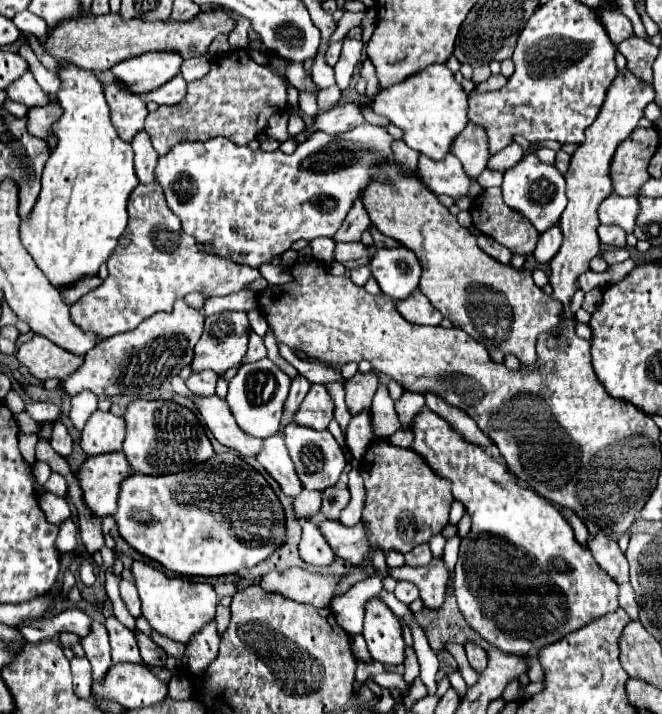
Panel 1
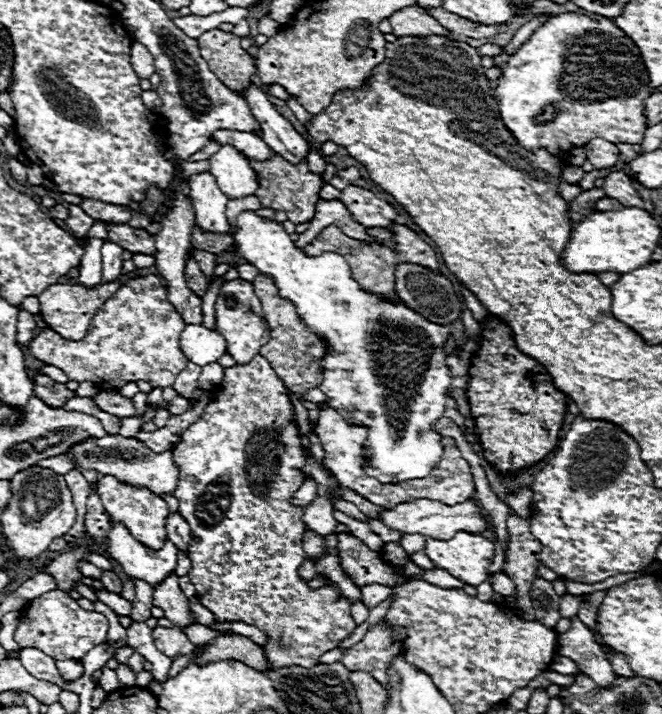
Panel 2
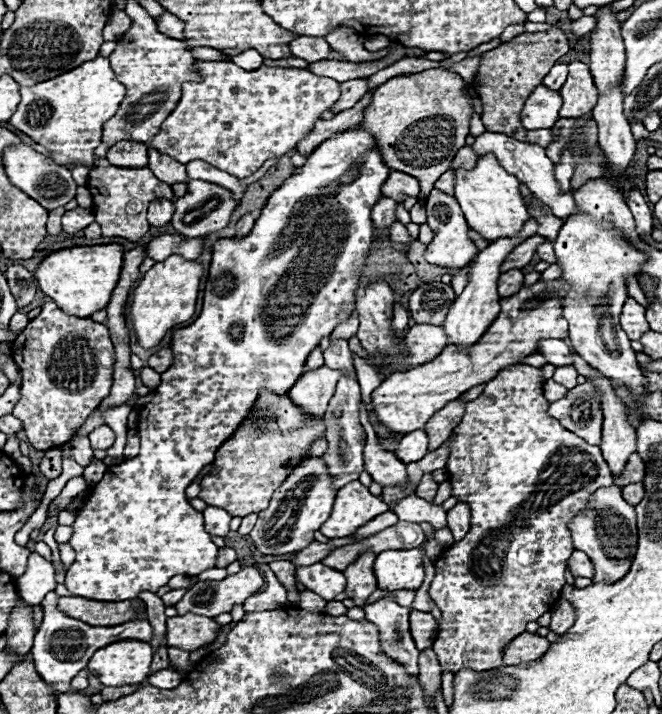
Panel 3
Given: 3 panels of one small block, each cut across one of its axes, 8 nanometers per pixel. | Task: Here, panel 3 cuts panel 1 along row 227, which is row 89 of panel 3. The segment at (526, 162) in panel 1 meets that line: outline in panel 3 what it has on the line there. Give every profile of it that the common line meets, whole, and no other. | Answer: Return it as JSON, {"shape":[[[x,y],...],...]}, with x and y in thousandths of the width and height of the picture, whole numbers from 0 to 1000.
{"shape":[[[822,118],[810,120],[785,157],[789,176],[795,182],[834,179],[840,174],[840,168],[846,165],[843,162],[846,148],[849,148],[849,137],[843,129],[825,123]]]}

